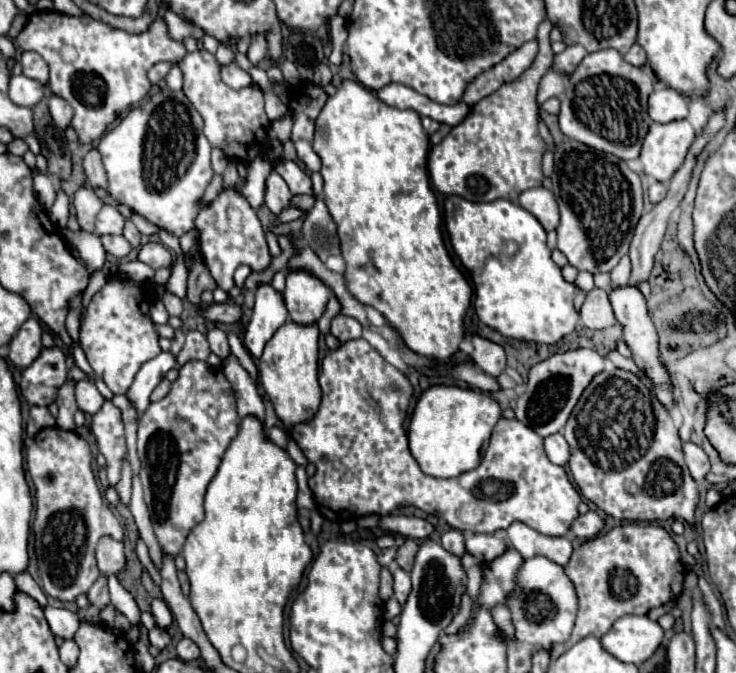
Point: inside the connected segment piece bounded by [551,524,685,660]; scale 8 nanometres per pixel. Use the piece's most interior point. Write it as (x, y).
(633, 568)

